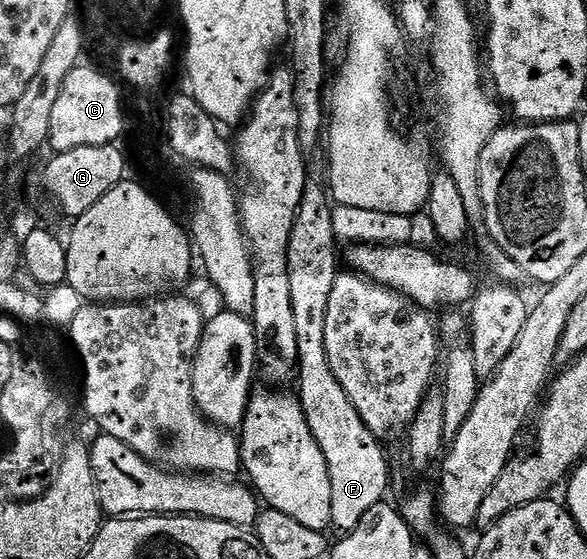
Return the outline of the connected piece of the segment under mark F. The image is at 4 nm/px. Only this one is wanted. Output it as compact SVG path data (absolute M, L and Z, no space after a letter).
M309 180L308 186L296 209L296 221L290 231L288 244L288 274L290 275L290 304L294 309L294 328L298 334L298 382L300 381L300 406L306 415L306 423L318 439L318 447L322 447L322 455L326 455L326 467L330 471L330 515L331 528L341 529L347 535L362 523L362 515L370 511L370 507L381 504L388 493L388 457L384 454L381 438L376 437L366 423L362 423L362 415L350 403L350 395L342 391L342 383L334 379L334 371L330 371L330 359L326 359L326 307L330 303L330 290L334 288L334 279L338 272L338 240L332 222L334 205L330 193L316 182Z

